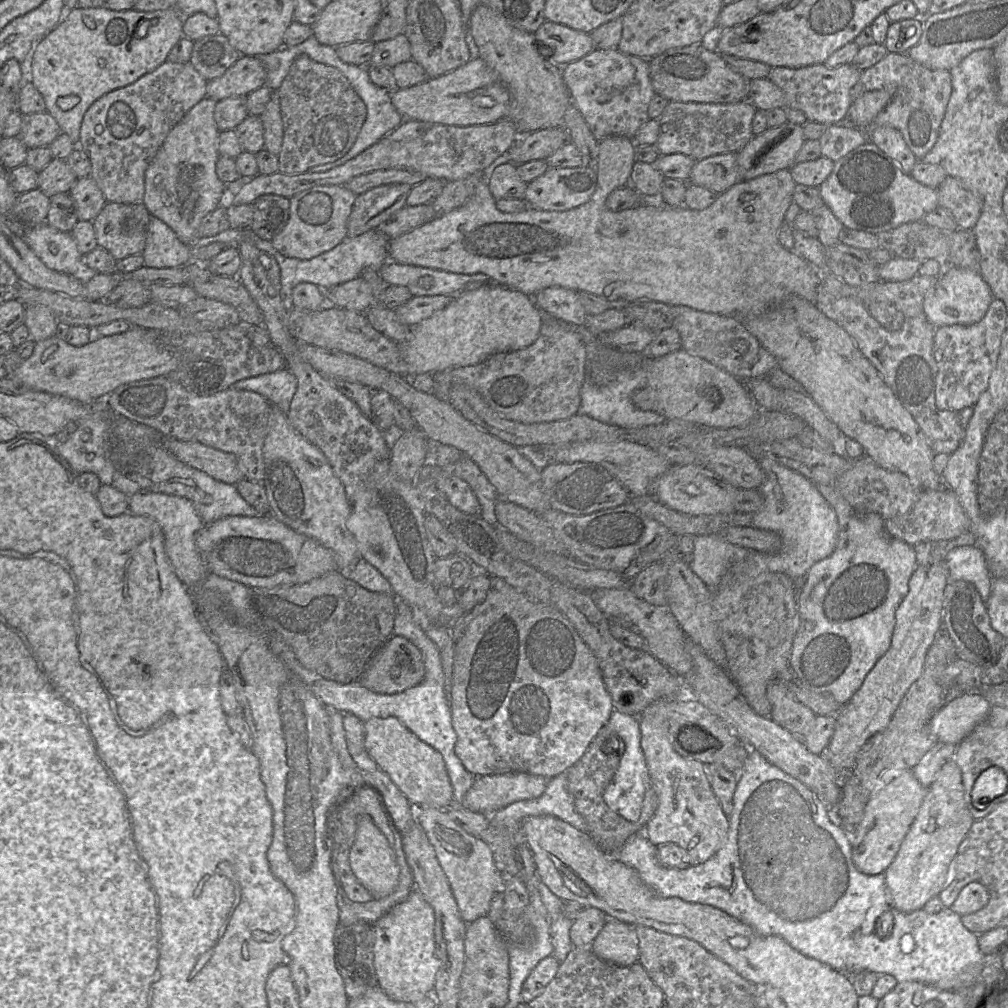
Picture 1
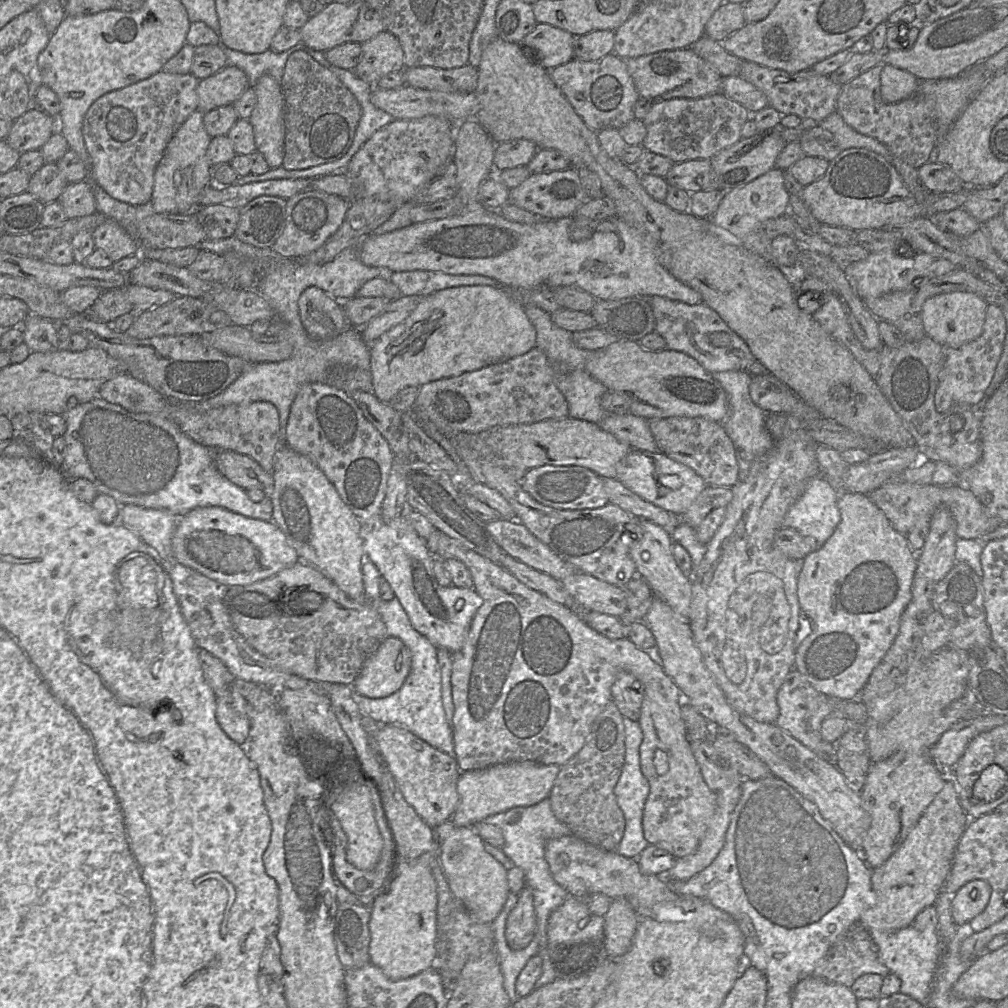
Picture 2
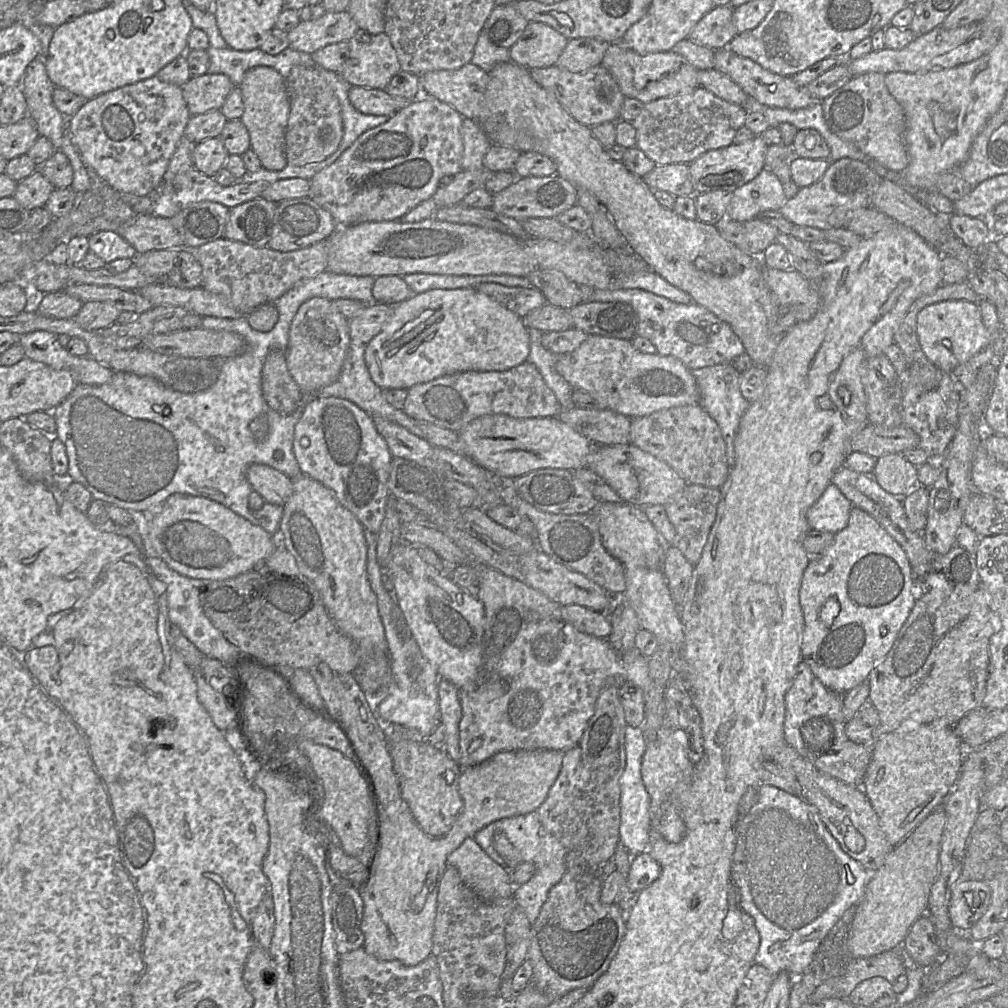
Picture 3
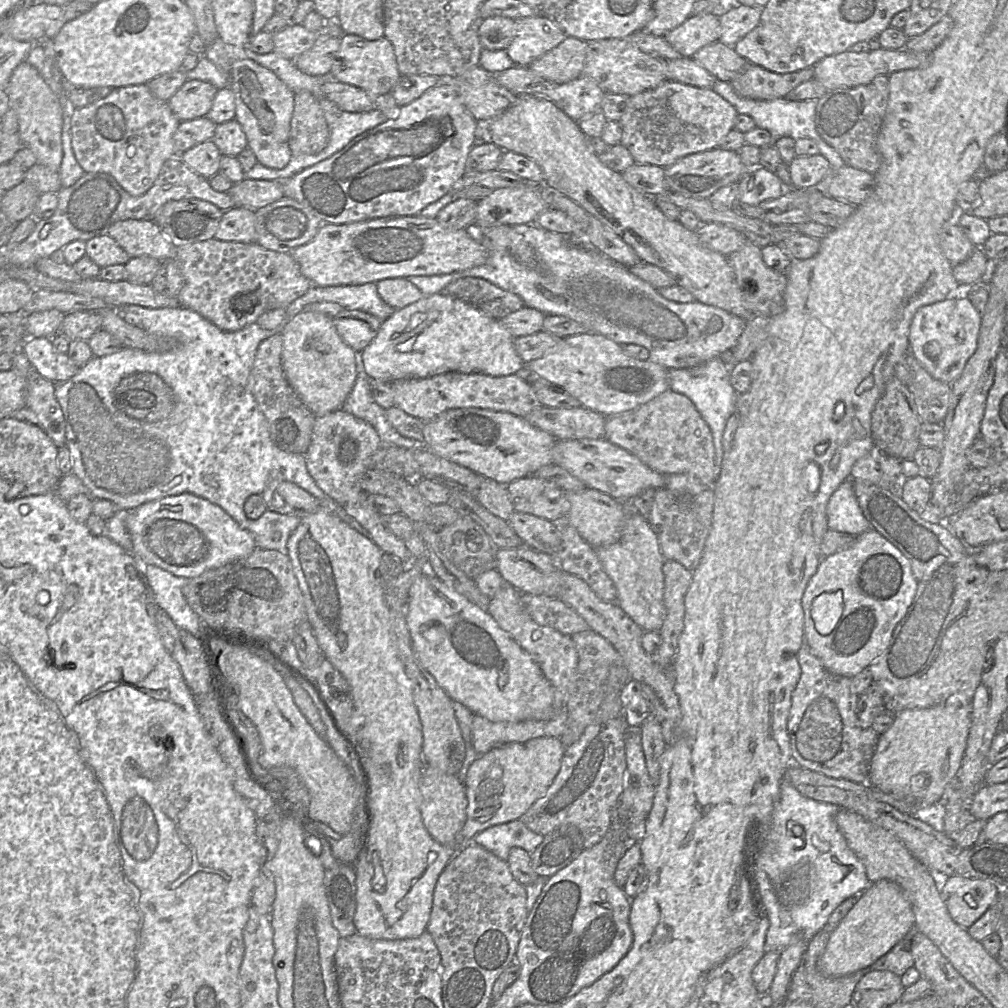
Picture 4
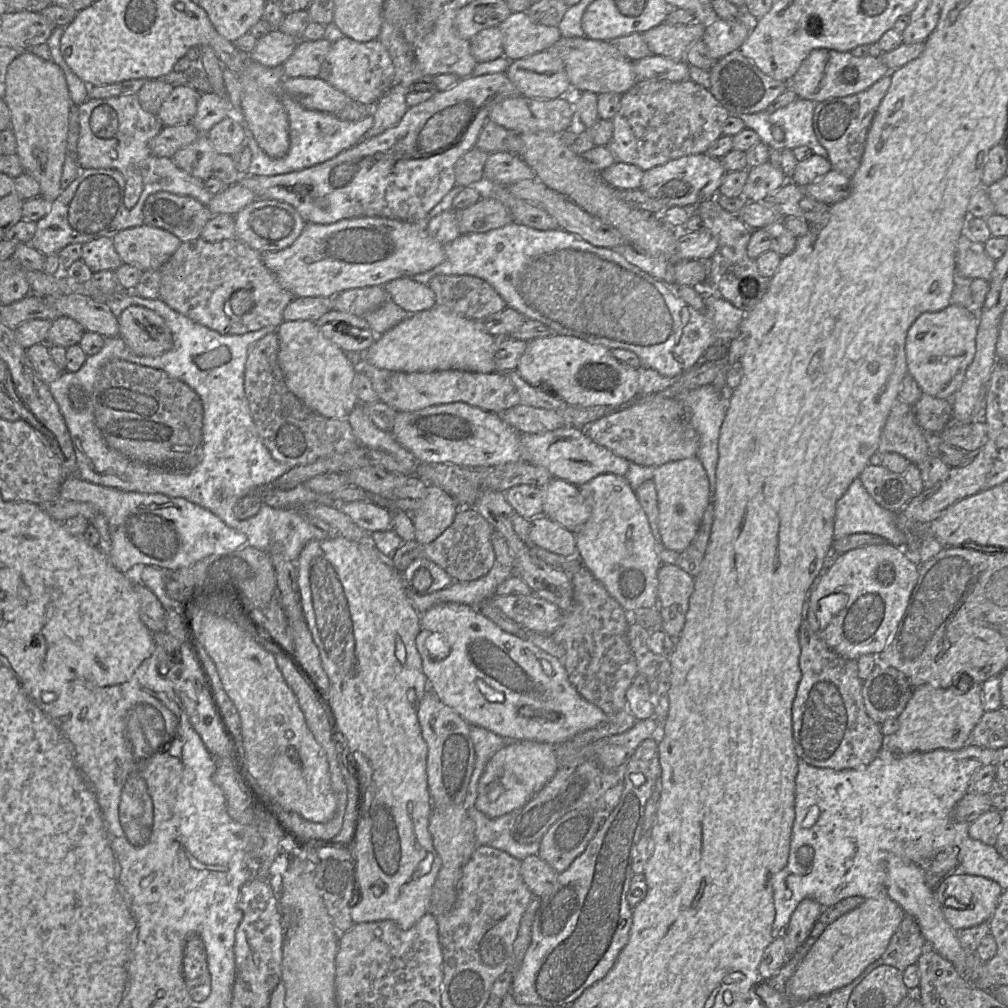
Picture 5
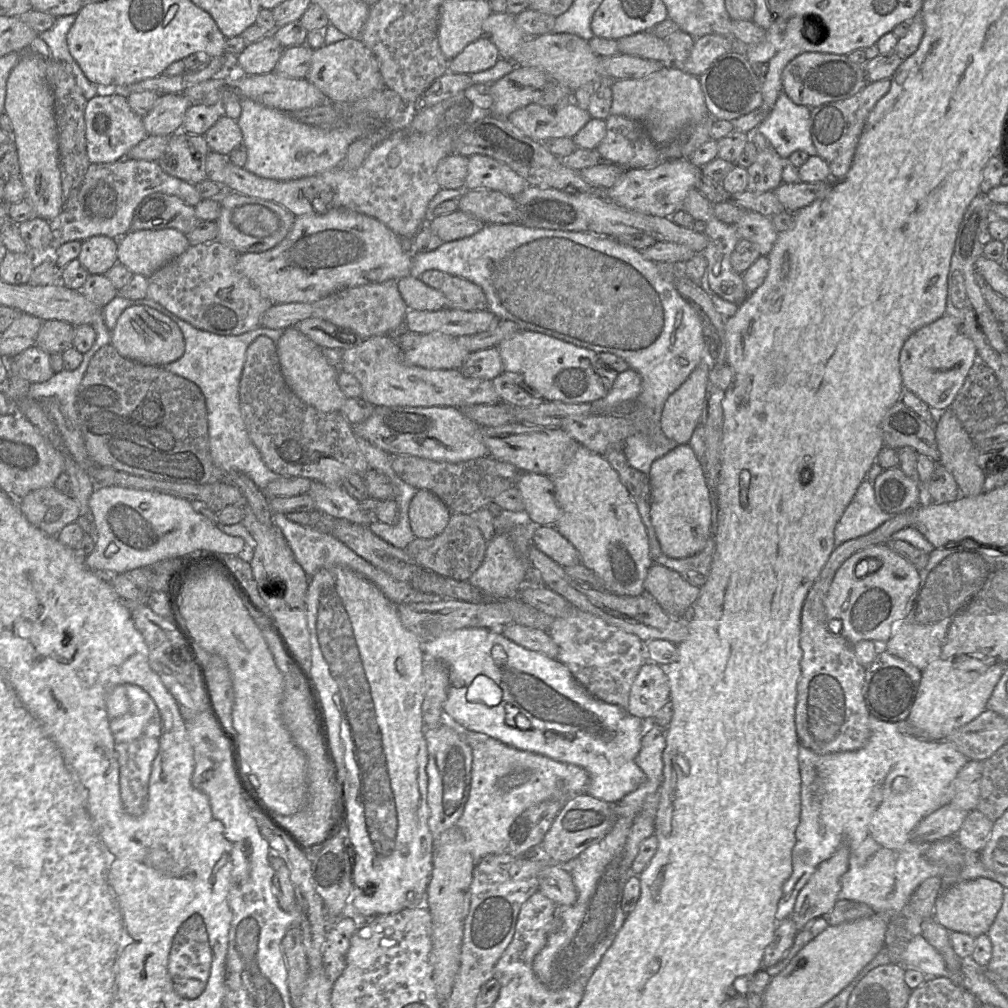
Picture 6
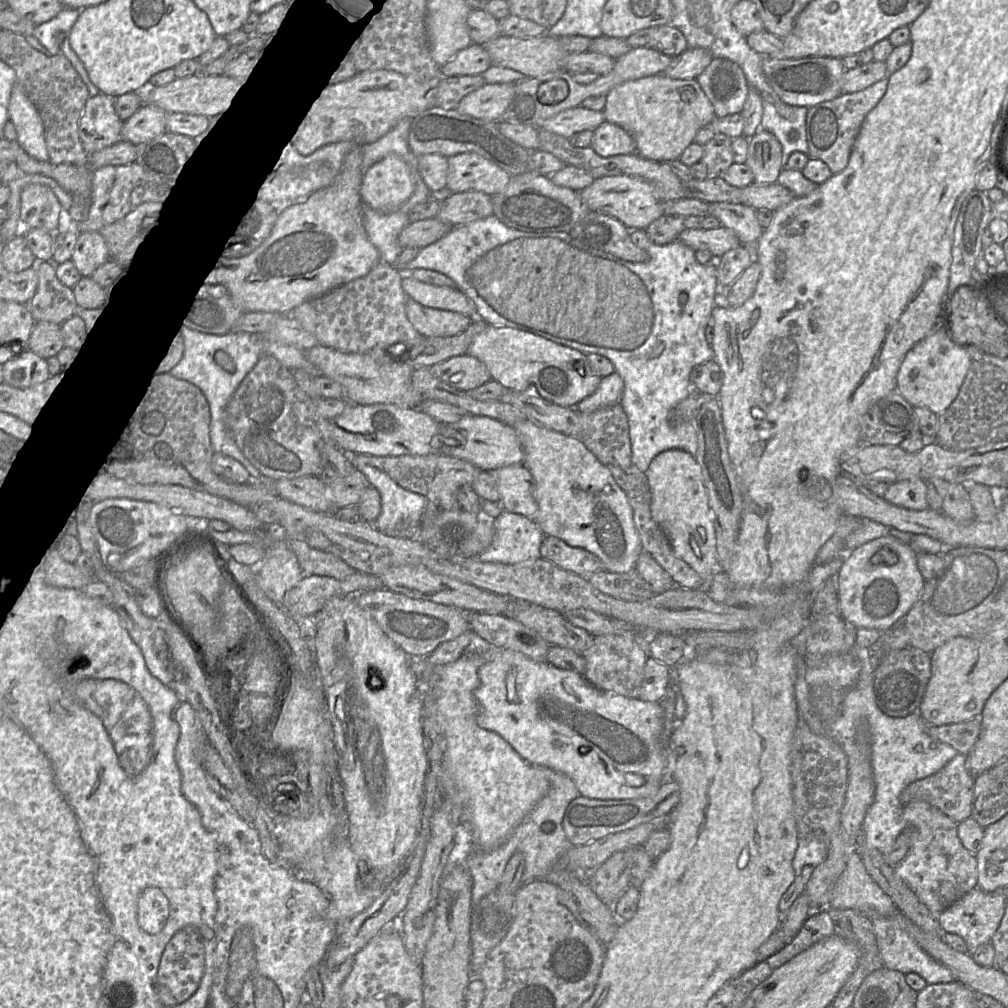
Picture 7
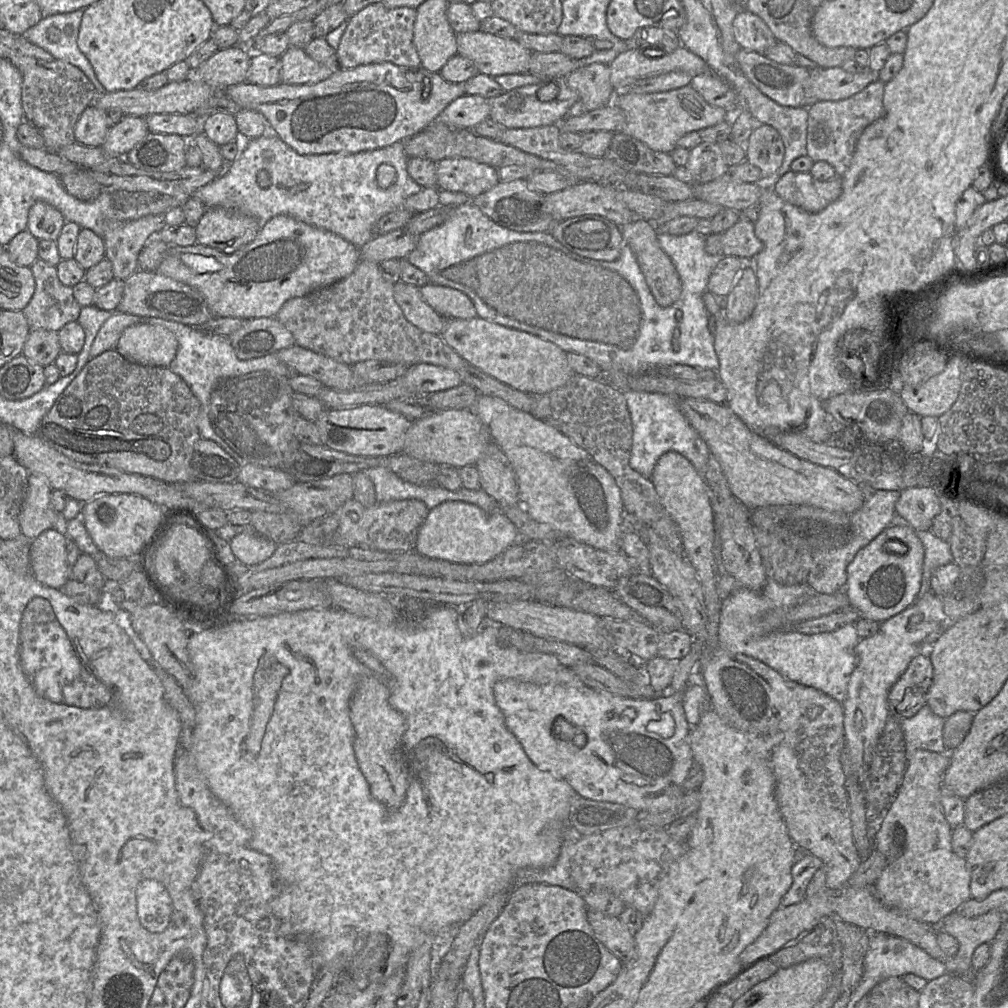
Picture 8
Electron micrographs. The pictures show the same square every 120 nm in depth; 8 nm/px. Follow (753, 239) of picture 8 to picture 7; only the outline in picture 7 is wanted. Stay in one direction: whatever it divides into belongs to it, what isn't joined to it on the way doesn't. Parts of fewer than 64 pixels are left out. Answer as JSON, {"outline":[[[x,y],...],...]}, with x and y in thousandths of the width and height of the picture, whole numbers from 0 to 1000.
{"outline":[[[717,224],[705,228],[681,226],[675,230],[671,238],[689,249],[704,249],[710,259],[721,249],[738,243],[727,229]]]}

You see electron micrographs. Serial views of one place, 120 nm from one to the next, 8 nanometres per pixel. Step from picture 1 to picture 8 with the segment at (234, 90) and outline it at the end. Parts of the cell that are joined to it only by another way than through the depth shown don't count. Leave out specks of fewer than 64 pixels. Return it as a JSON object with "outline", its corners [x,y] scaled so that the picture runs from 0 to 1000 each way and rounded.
{"outline":[[[126,114],[109,126],[99,146],[110,156],[124,156],[147,132],[144,117]]]}

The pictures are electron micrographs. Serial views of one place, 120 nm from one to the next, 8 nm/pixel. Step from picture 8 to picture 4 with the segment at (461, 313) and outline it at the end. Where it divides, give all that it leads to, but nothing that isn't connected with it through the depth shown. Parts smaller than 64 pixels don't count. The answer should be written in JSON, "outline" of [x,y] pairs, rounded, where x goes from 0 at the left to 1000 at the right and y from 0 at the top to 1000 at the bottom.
{"outline":[[[384,276],[373,280],[379,298],[391,307],[401,306],[416,297],[420,291],[403,276]]]}

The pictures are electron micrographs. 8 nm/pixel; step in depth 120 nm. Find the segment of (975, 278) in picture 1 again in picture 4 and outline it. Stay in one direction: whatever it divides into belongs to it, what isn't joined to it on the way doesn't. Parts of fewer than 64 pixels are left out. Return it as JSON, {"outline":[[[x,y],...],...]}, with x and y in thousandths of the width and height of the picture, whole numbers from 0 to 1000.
{"outline":[[[959,296],[938,297],[915,304],[902,324],[902,347],[926,375],[944,381],[969,346],[972,323],[973,312]]]}

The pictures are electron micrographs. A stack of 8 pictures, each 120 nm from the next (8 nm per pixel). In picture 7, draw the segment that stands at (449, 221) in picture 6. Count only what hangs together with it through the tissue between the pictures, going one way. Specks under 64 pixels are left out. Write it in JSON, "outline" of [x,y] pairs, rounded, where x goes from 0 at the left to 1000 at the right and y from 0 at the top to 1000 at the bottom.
{"outline":[[[434,216],[407,220],[396,232],[395,240],[400,247],[404,245],[419,247],[436,238],[447,226]]]}

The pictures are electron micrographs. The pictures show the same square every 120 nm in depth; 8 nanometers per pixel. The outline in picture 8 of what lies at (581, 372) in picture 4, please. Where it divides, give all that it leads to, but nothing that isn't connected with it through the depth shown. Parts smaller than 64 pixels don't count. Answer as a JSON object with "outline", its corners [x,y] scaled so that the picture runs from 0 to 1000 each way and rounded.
{"outline":[[[444,316],[438,336],[465,360],[493,377],[524,391],[542,391],[561,382],[569,372],[563,349],[531,332],[482,316]]]}

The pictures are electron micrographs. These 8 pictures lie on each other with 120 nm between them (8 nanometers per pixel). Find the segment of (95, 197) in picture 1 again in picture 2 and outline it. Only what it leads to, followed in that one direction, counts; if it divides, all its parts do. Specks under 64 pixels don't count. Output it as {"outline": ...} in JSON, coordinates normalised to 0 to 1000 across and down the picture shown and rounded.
{"outline":[[[89,177],[76,182],[68,182],[57,199],[61,202],[66,217],[96,210]]]}

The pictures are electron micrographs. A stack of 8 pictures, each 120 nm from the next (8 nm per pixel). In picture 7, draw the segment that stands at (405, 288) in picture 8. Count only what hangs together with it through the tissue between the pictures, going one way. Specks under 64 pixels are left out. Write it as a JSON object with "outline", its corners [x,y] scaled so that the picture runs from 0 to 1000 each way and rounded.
{"outline":[[[407,295],[403,312],[410,324],[423,334],[446,334],[461,328],[469,315],[455,310],[427,306]]]}

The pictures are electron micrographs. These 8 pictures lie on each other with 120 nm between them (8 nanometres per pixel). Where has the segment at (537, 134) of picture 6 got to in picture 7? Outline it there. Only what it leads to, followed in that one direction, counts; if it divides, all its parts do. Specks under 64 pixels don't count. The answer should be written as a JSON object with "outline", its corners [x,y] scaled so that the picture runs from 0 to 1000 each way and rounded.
{"outline":[[[574,104],[557,110],[549,117],[543,118],[536,128],[565,138],[569,133],[576,130],[591,129],[600,120],[598,111],[587,110]]]}

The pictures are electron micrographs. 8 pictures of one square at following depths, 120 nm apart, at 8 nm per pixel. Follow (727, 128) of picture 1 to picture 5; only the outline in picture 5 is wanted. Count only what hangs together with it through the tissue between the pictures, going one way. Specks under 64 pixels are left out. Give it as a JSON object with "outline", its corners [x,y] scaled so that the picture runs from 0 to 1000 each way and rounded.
{"outline":[[[633,79],[626,88],[617,93],[615,107],[606,118],[608,133],[600,145],[603,146],[611,161],[628,163],[640,170],[678,155],[699,152],[717,134],[717,123],[723,115],[722,109],[702,88],[686,79],[677,81]]]}

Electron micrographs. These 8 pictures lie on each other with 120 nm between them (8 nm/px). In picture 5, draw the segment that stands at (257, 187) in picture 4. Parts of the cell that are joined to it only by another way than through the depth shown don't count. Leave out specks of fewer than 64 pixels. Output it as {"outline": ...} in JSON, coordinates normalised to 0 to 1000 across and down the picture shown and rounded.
{"outline":[[[233,182],[212,193],[205,205],[211,214],[217,212],[233,214],[254,197],[254,193],[249,188],[238,182]]]}

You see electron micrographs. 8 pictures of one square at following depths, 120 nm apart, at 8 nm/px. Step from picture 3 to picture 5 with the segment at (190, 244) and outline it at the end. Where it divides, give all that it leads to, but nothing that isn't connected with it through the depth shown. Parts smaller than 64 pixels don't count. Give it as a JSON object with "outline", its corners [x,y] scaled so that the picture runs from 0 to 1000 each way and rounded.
{"outline":[[[167,190],[149,193],[142,204],[142,220],[174,233],[180,240],[194,238],[211,215],[205,204],[187,194]]]}

